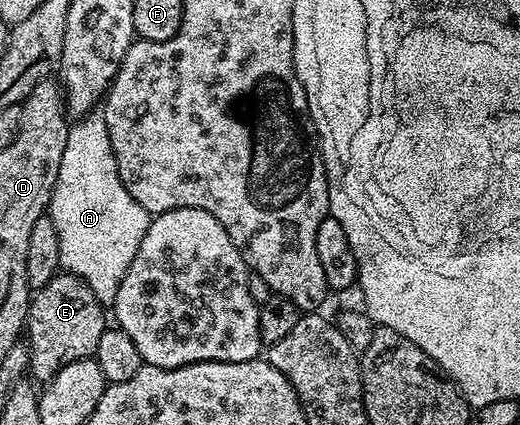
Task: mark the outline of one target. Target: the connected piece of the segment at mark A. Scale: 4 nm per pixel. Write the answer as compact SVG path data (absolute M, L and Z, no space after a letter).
M101 113L76 118L70 124L49 214L53 225L57 225L60 268L85 281L99 303L114 304L117 289L129 265L133 265L133 257L141 249L141 237L145 237L153 217L129 197L129 189L125 189L119 176L109 129Z

